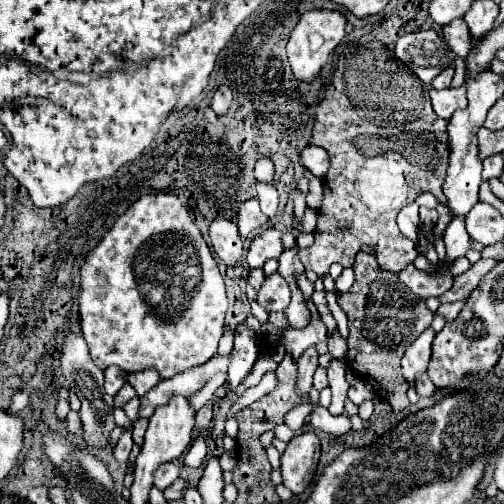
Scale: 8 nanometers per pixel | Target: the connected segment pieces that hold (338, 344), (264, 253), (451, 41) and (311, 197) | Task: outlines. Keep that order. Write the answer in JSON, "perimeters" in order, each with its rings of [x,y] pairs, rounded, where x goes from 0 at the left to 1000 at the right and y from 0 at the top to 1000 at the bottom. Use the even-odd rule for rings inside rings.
{"perimeters":[[[[663,663],[651,675],[651,698],[659,710],[671,710],[671,714],[679,714],[687,706],[687,679],[675,671],[675,663]]],[[[532,452],[524,460],[516,460],[500,484],[496,496],[488,504],[488,520],[496,532],[520,532],[528,516],[536,512],[556,512],[563,500],[563,484],[560,484],[560,460],[548,452]]],[[[917,36],[885,48],[877,60],[877,71],[885,75],[885,83],[889,83],[893,99],[901,99],[901,107],[925,115],[925,107],[933,103],[933,91],[937,91],[937,71],[929,60],[929,48]]],[[[619,351],[613,361],[613,377],[607,389],[609,409],[629,419],[641,397],[641,365],[637,357]]]]}

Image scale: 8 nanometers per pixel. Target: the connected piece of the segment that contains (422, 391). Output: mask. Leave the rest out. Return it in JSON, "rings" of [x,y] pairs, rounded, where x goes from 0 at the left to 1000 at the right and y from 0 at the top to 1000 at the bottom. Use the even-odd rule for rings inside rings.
{"rings":[[[841,738],[841,742],[829,742],[829,750],[825,750],[825,758],[821,758],[821,770],[825,770],[825,778],[829,778],[833,786],[853,786],[865,766],[861,766],[857,754],[849,750],[849,742]]]}

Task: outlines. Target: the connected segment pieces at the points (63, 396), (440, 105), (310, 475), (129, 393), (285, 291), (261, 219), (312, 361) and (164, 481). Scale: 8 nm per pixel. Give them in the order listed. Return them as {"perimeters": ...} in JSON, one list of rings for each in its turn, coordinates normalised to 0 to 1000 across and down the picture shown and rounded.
{"perimeters":[[[[123,770],[123,774],[115,778],[115,806],[111,806],[111,825],[115,825],[119,833],[131,833],[135,817],[139,817],[139,802],[135,802],[135,774],[131,774],[131,770]]],[[[917,167],[913,175],[885,175],[885,179],[861,179],[857,175],[853,194],[857,194],[861,222],[881,238],[893,238],[893,230],[905,218],[921,218],[929,210],[925,167]]],[[[623,857],[583,865],[560,901],[560,948],[563,964],[579,980],[599,980],[627,944],[635,909],[635,873]]],[[[250,762],[250,766],[242,766],[242,774],[226,786],[226,806],[230,810],[246,810],[246,802],[254,798],[254,794],[262,794],[270,782],[266,782],[266,770],[258,766],[258,762]]],[[[552,540],[524,556],[512,579],[512,603],[532,619],[560,619],[575,603],[575,571]]],[[[500,393],[492,401],[484,401],[472,417],[472,452],[476,452],[476,468],[492,472],[504,460],[520,456],[532,444],[532,433],[520,425],[516,409],[512,409],[512,393]]],[[[627,687],[607,690],[607,698],[591,714],[591,778],[611,782],[619,770],[619,746],[631,730],[631,694]]],[[[329,921],[329,925],[317,925],[310,937],[306,937],[306,964],[317,968],[317,972],[329,972],[349,948],[357,944],[357,929],[349,921]]]]}

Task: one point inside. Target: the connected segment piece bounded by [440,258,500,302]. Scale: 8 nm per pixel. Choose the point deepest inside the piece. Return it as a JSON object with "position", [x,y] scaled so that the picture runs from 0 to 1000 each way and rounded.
{"position":[923,562]}

